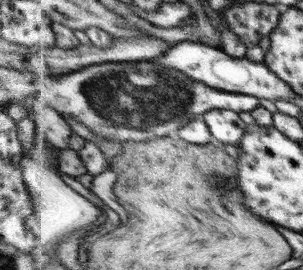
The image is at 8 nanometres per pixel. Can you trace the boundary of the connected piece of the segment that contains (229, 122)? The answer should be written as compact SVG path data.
M212 110L205 114L204 119L209 126L215 141L220 144L240 145L247 133L244 120L233 110Z

